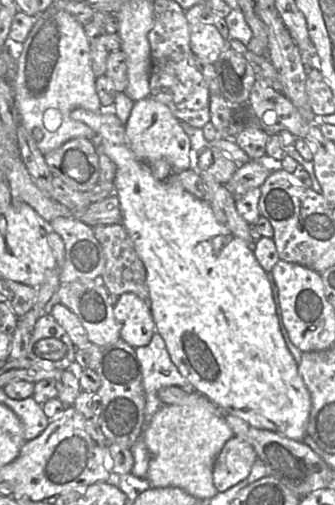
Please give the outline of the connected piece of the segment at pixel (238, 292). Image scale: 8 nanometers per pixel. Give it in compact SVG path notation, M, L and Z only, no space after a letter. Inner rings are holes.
M101 105L100 111L98 112L76 108L71 112L70 117L73 120L85 123L93 130L95 134L93 143L97 152L102 152L107 155L116 165L114 194L117 195L120 203L122 214L121 224L127 230L136 253L146 268L150 310L156 325L156 332L164 339L171 361L177 367L179 373L188 380L189 386L192 389L207 397L224 413L235 415L253 427L274 431L290 439L302 441L307 434L311 410L310 393L298 372L298 364L287 348L281 334L268 273L256 259L253 247L250 247L244 240L233 235L229 229L218 222L208 202L186 191L178 181L157 180L147 165L137 161L134 153L125 144L125 125L116 116L114 105L111 108L103 108Z

